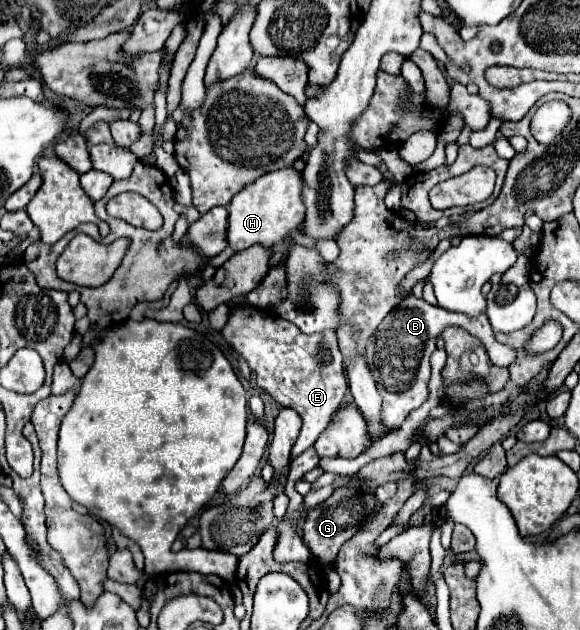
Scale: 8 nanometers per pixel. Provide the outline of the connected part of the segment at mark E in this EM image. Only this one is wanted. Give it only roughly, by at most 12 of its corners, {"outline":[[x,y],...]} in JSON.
{"outline":[[231,307],[221,335],[301,415],[291,459],[347,391],[337,335]]}

